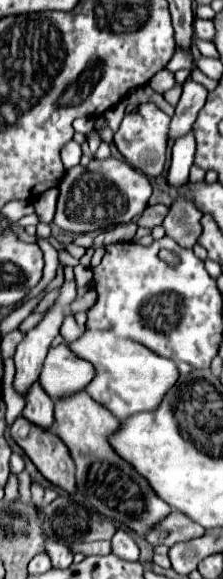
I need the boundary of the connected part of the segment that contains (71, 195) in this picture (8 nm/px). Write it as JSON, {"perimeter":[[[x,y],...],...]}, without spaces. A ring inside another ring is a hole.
{"perimeter":[[[91,159],[87,167],[75,165],[65,171],[59,183],[59,199],[53,223],[69,233],[91,233],[127,223],[141,215],[151,197],[151,183],[145,173],[133,169],[123,159]]]}

